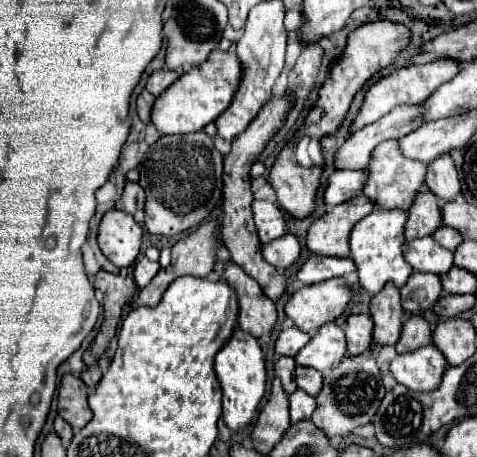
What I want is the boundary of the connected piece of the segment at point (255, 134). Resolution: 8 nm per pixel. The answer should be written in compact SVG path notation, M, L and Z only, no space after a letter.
M275 96L271 98L261 112L251 120L249 128L245 132L241 132L241 136L237 136L231 144L231 152L225 156L225 168L223 168L223 200L221 200L221 210L223 210L223 220L221 220L221 238L223 244L229 248L231 252L231 260L241 266L253 280L259 282L259 286L263 288L263 292L271 298L277 300L283 292L285 292L285 278L277 272L277 268L273 268L271 264L267 264L261 256L261 242L257 236L257 228L253 222L253 212L251 212L251 202L253 202L253 192L251 192L251 178L249 178L249 170L251 166L257 162L257 156L261 154L261 150L265 148L265 144L277 134L277 130L281 128L287 110L289 110L289 98L285 96Z

